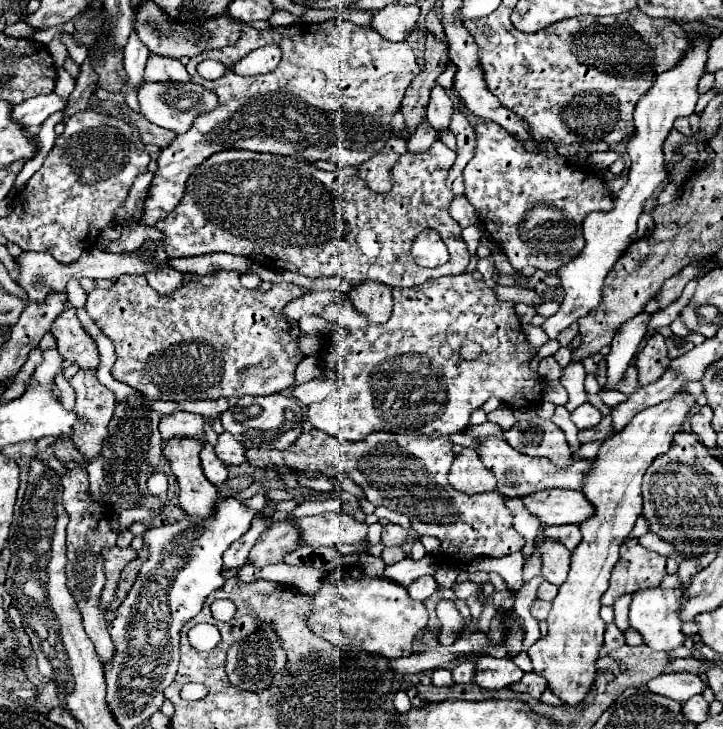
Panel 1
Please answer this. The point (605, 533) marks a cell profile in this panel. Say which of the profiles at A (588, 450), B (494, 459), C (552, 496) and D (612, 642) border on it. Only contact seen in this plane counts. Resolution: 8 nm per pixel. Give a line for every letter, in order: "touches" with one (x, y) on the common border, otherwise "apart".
A: touches (597, 452)
B: touches (586, 474)
C: touches (589, 503)
D: touches (604, 636)

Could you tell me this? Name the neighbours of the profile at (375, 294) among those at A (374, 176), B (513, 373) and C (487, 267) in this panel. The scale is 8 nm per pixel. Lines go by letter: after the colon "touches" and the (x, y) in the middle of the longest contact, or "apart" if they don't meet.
A: apart
B: touches (366, 317)
C: apart

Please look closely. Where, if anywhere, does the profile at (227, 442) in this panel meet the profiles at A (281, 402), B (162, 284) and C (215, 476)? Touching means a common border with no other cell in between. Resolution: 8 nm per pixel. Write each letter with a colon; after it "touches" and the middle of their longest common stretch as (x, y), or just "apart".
A: touches (236, 439)
B: apart
C: touches (218, 457)

